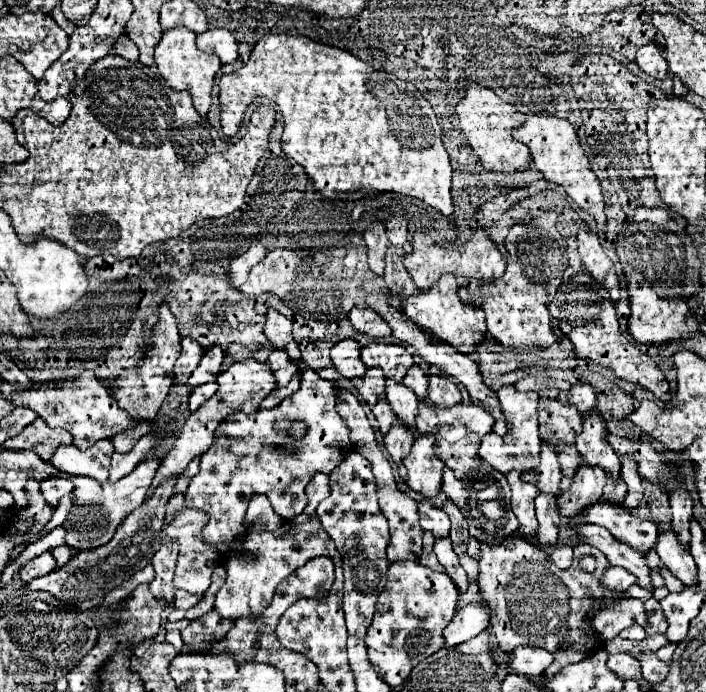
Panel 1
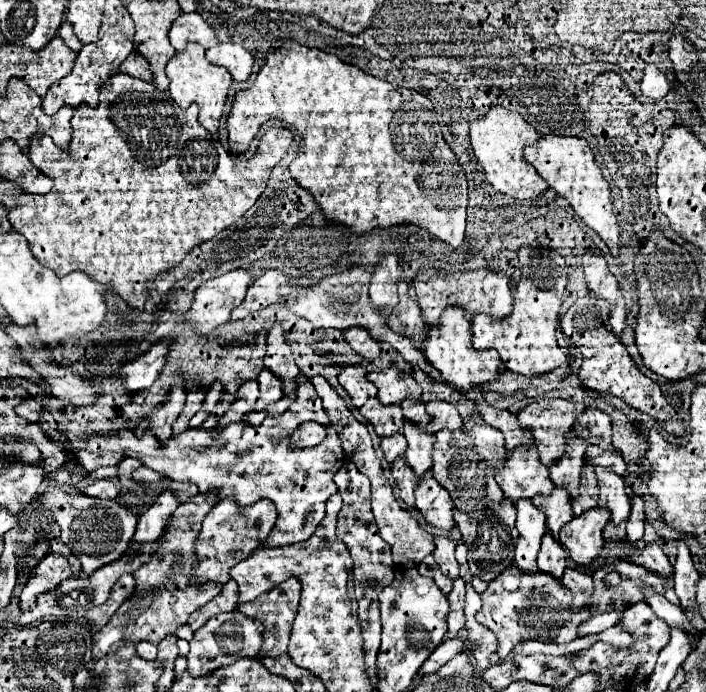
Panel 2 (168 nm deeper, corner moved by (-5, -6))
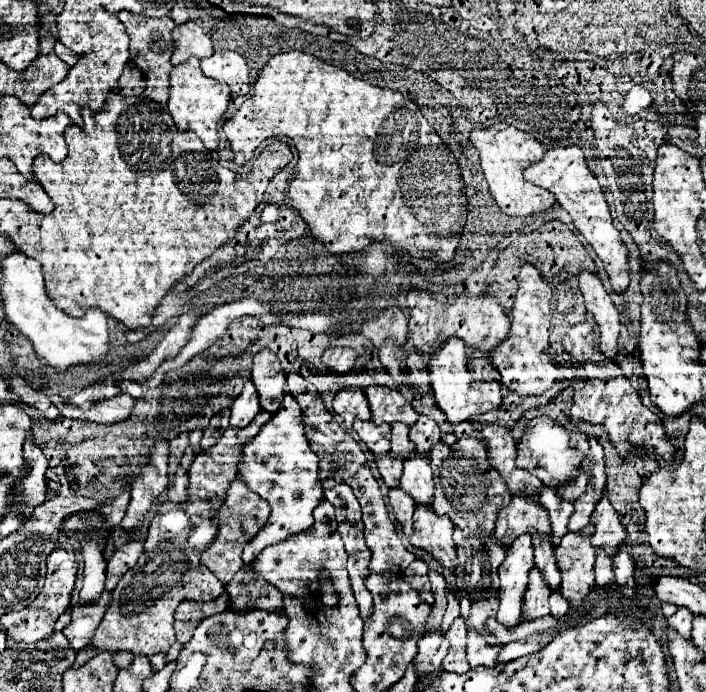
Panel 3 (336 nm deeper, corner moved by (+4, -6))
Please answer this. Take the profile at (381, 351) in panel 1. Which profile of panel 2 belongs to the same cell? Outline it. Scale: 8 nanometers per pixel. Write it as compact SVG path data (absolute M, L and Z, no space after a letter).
M389 366L379 372L369 372L367 378L379 388L377 398L381 398L383 404L399 404L405 398L421 398L421 386L417 384L417 380L411 374L399 372L397 366Z

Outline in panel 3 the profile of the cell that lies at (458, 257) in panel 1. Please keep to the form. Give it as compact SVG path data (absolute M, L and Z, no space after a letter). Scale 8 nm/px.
M412 290L408 292L408 308L410 308L408 338L412 340L414 348L420 354L438 352L448 338L460 338L466 346L476 348L482 354L488 354L500 342L504 342L510 332L510 318L504 314L500 304L492 300L492 296L438 298L422 290Z

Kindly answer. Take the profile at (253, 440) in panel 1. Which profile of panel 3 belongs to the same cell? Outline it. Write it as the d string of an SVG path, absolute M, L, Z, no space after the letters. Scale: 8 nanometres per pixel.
M284 396L282 408L276 412L276 416L272 416L270 422L260 428L260 434L256 440L252 440L252 444L244 446L238 476L242 476L248 488L260 494L272 506L266 526L244 548L244 564L252 562L266 546L280 544L288 536L304 532L304 528L312 526L312 510L322 502L324 494L318 480L318 456L308 448L300 408L292 396Z

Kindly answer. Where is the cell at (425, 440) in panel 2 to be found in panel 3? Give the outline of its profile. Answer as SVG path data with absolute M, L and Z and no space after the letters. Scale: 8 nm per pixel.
M414 456L404 462L404 474L400 480L400 488L416 500L418 506L430 506L434 496L434 482L430 460L426 456Z

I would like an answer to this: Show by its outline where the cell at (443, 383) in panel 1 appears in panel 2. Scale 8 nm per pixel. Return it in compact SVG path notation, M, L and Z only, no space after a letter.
M433 400L427 402L427 412L431 414L431 422L427 424L427 432L439 432L443 428L461 428L463 426L463 418L459 416L457 408L453 402L445 402L445 400Z

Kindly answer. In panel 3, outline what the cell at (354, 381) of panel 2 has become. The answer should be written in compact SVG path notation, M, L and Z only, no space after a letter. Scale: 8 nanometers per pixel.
M342 390L334 396L334 412L342 416L344 424L352 428L352 422L358 420L370 420L370 408L368 400L362 390Z

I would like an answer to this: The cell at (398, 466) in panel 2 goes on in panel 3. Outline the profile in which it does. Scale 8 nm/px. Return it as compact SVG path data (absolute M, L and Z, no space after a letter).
M392 488L390 494L388 494L388 500L392 504L392 510L394 510L394 516L396 520L402 524L402 530L406 536L412 534L412 514L414 514L414 506L416 502L410 498L410 496L404 496L404 490L400 488Z

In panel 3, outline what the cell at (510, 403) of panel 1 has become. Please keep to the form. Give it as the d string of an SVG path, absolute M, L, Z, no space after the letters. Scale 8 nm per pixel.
M512 496L512 502L498 512L494 538L498 544L508 548L514 544L514 540L522 534L536 534L540 538L546 538L550 532L548 524L548 512L540 508L540 504L528 504L528 500L520 500Z

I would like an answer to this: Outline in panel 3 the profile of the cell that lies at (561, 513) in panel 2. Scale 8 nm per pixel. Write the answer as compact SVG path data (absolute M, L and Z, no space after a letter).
M534 540L534 566L540 570L546 586L554 592L560 588L560 570L554 560L554 546L550 540Z

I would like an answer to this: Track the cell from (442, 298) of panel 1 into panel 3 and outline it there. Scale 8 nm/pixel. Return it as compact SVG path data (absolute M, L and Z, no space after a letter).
M448 340L436 356L430 356L430 380L432 380L432 392L436 398L436 406L446 414L450 424L460 424L466 420L476 420L478 416L500 408L502 404L502 390L496 382L470 382L468 376L468 352L462 340Z

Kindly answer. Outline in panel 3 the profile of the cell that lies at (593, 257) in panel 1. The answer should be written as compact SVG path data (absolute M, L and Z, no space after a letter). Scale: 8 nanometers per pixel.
M582 272L578 276L578 282L580 282L584 302L586 302L586 310L592 314L594 322L600 328L600 350L610 360L616 360L616 354L618 354L618 330L620 330L618 310L612 304L612 300L610 300L602 280L598 278L598 274Z

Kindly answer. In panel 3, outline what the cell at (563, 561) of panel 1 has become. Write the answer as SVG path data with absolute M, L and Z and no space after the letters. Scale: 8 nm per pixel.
M556 590L552 596L550 596L550 614L552 614L552 618L564 618L566 614L568 614L568 610L570 610L570 604L568 604L568 600L564 600L562 596L560 596L560 592Z

